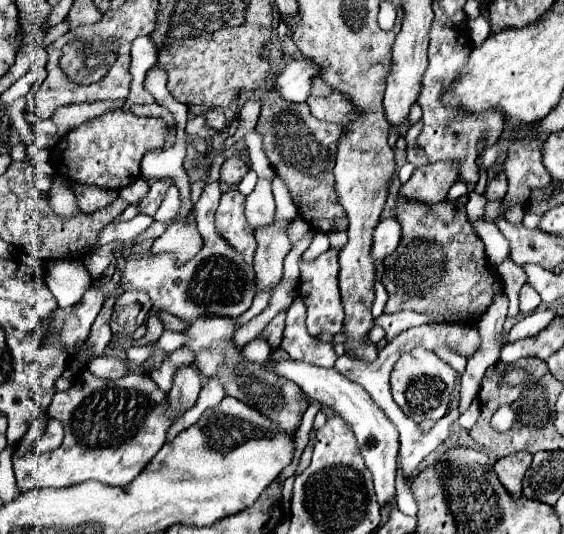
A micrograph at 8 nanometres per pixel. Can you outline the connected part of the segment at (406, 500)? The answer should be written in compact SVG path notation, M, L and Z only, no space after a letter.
M399 472L399 476L397 476L397 506L399 506L405 514L409 514L409 516L415 516L415 512L417 512L415 498L413 498L413 494L411 494L409 484L403 484L401 472Z

